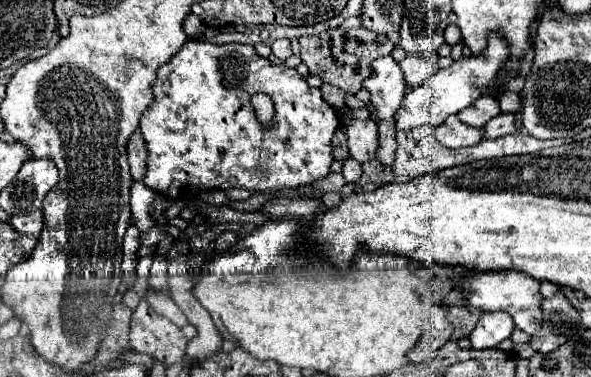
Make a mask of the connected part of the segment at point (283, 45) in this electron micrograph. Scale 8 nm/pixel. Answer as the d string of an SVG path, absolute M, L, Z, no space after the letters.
M278 39L272 43L272 53L280 59L288 59L292 55L292 49L290 49L290 41L288 39Z

